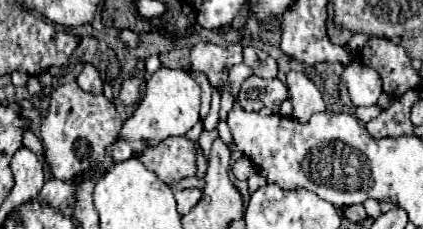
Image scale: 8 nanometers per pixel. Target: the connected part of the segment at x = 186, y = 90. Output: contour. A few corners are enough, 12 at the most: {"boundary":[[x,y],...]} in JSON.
{"boundary":[[157,69],[119,141],[127,161],[199,121],[201,87],[183,69]]}

